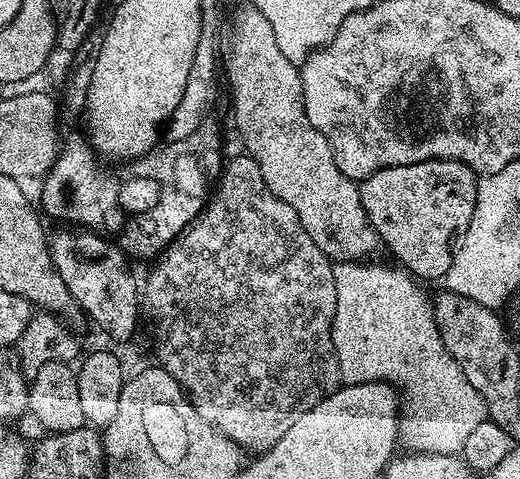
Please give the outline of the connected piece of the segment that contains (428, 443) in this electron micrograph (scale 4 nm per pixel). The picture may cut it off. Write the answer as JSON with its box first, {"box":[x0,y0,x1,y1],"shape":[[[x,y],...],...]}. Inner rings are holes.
{"box":[332,260,488,455],"shape":[[[368,260],[338,262],[332,268],[336,281],[336,315],[332,321],[332,339],[341,379],[349,386],[386,382],[396,387],[402,395],[398,442],[405,451],[413,454],[459,455],[470,432],[474,432],[474,428],[488,418],[487,405],[463,375],[462,368],[443,347],[433,314],[433,303],[416,302],[417,279],[395,265],[372,264]]]}

